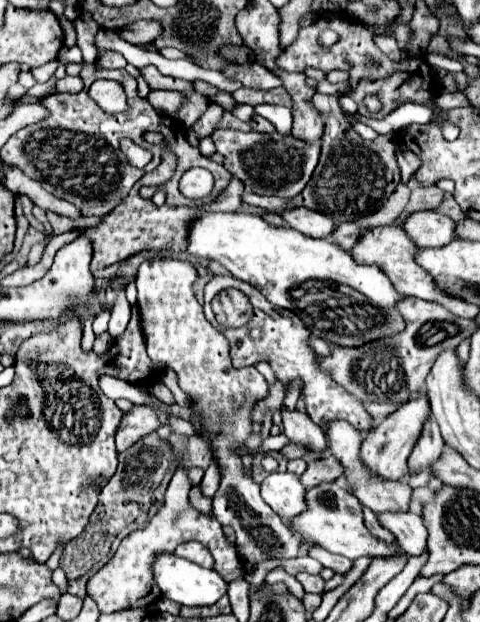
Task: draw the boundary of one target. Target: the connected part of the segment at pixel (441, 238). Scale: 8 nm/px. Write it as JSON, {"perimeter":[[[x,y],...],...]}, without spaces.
{"perimeter":[[[419,210],[407,216],[403,230],[407,232],[407,236],[419,246],[445,246],[449,244],[455,234],[453,234],[455,222],[437,212],[437,210]]]}

